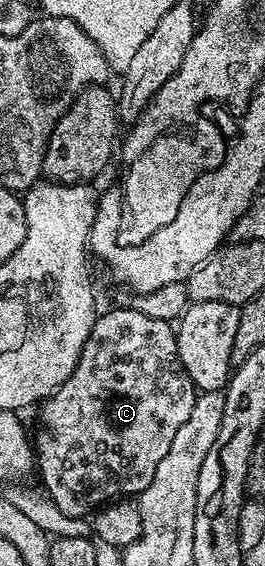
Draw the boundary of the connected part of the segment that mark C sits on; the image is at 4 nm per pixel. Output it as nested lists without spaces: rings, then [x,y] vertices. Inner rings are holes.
[[[129,306],[114,308],[95,319],[92,330],[82,347],[80,358],[74,367],[74,373],[60,385],[53,394],[41,401],[42,408],[42,437],[36,440],[36,472],[42,475],[42,484],[45,495],[49,496],[61,514],[89,517],[99,506],[107,502],[117,501],[119,498],[134,498],[146,489],[152,482],[152,474],[156,474],[156,466],[168,454],[168,446],[172,446],[172,438],[176,438],[176,430],[188,422],[188,414],[192,414],[192,406],[196,389],[194,383],[188,378],[184,366],[180,362],[178,353],[178,338],[171,321],[160,318],[148,318],[148,314],[140,314],[140,310]]]

